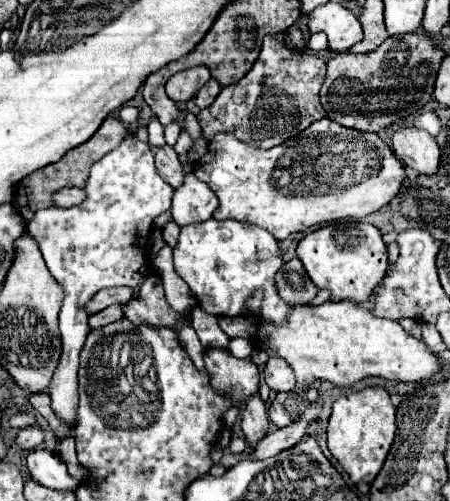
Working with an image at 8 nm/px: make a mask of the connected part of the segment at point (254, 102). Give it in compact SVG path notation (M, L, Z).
M285 34L267 36L259 56L261 58L237 84L225 86L215 102L197 116L205 140L213 140L219 132L231 132L241 142L259 148L273 148L325 116L319 102L319 90L327 70L323 58L305 50L289 50L285 46Z

